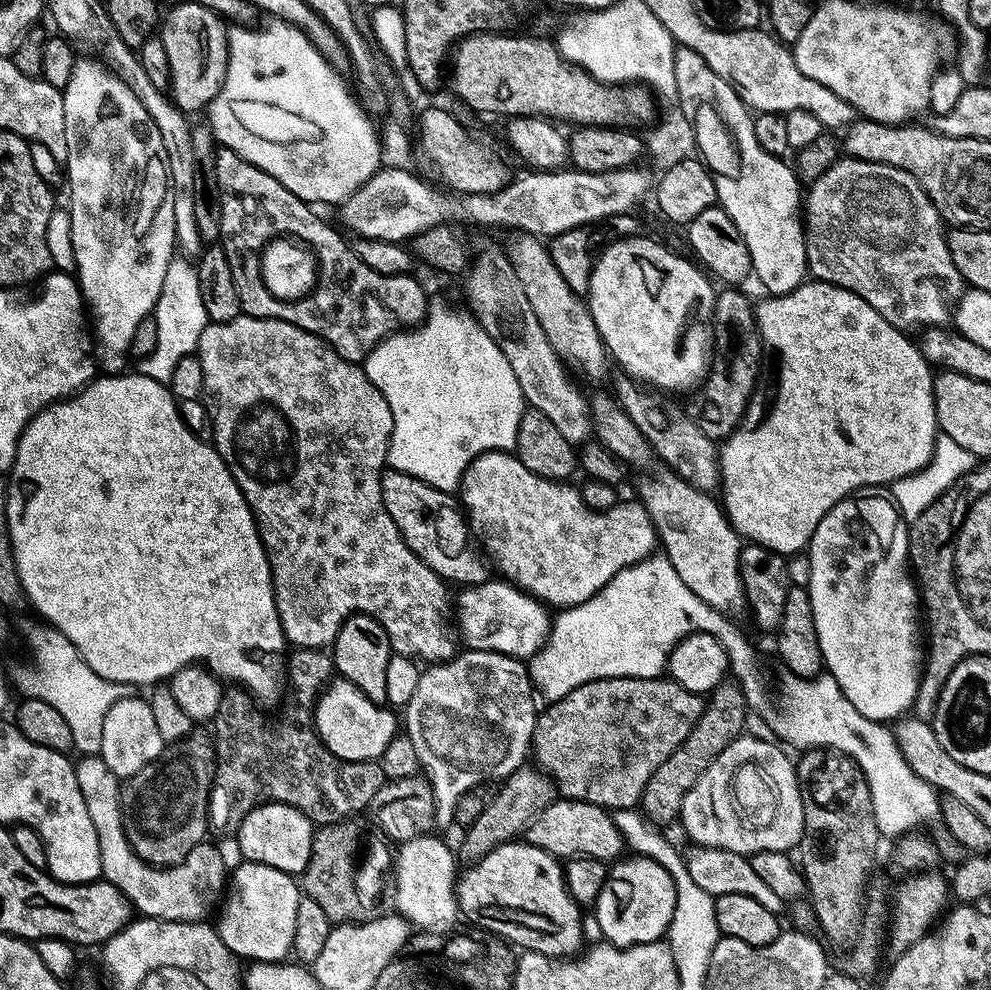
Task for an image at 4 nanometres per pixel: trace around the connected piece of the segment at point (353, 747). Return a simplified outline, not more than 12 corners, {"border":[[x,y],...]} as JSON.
{"border":[[333,679],[316,733],[346,762],[379,762],[397,738],[391,707]]}

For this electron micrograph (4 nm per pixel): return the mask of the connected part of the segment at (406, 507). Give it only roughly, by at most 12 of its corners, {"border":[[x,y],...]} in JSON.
{"border":[[385,471],[382,502],[445,582],[476,572],[455,495]]}

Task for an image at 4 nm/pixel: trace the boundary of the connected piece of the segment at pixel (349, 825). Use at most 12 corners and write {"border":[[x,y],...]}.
{"border":[[359,819],[325,824],[302,883],[333,925],[369,924],[394,852]]}

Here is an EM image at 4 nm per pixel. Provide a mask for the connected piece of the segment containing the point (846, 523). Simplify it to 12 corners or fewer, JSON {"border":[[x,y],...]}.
{"border":[[843,500],[810,545],[827,675],[896,722],[922,677],[910,524]]}

